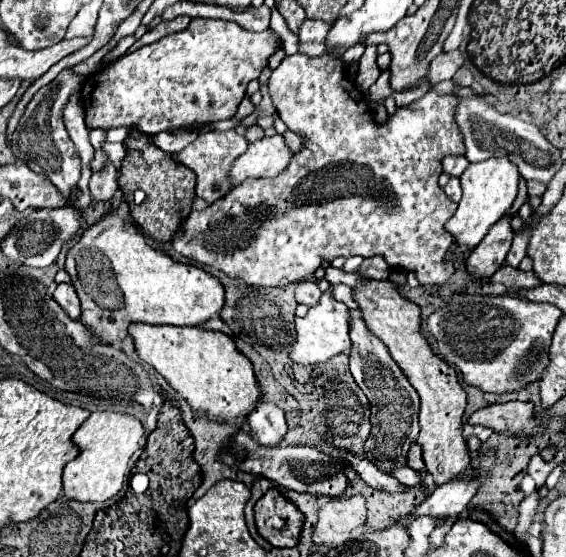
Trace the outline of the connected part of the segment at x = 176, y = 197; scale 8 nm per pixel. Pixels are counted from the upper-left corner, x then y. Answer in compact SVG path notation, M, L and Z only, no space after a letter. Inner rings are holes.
M136 129L132 131L134 135L124 143L128 147L128 155L122 161L118 183L130 205L130 215L136 221L136 225L142 229L142 233L156 241L168 243L172 241L172 235L180 229L180 223L190 215L192 201L194 201L196 175L188 167L182 167L178 161L174 161L168 153L158 149L150 141L150 137L142 135ZM136 189L142 189L146 193L144 203L138 207L132 201L132 195Z

